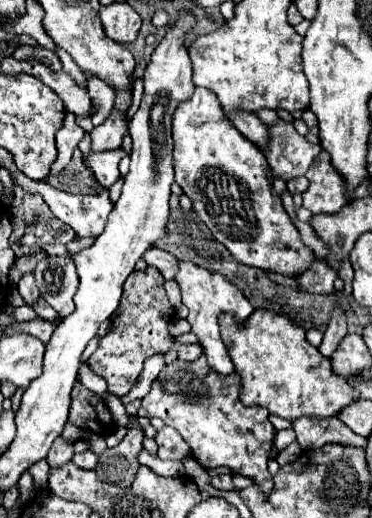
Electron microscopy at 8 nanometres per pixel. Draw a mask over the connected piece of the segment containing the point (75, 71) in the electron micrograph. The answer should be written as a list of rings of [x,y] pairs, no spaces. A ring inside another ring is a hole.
[[[56,49],[56,53],[58,53],[58,57],[60,57],[60,61],[62,61],[62,65],[64,65],[64,71],[78,83],[78,85],[86,85],[86,75],[84,75],[84,71],[72,61],[72,57],[64,51],[64,49]]]

